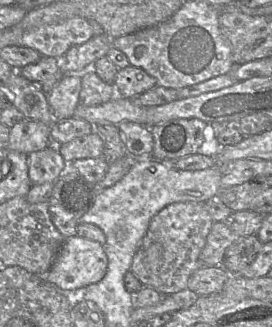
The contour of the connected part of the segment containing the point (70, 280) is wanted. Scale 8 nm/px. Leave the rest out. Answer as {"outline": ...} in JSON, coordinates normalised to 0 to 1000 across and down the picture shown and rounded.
{"outline":[[[287,722],[239,728],[235,746],[165,856],[250,905],[379,853],[397,789],[379,752]]]}

